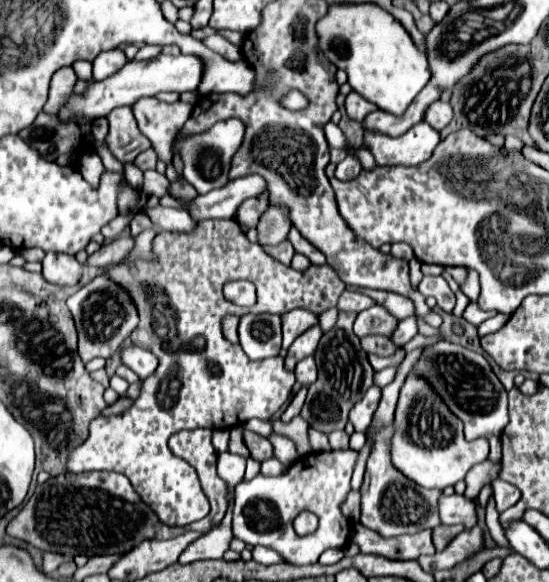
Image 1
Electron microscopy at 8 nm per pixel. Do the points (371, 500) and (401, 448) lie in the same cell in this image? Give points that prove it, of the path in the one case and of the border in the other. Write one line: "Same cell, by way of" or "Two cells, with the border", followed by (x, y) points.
Two cells, with the border (393, 422), (395, 422), (395, 432), (393, 432), (391, 442), (393, 466), (408, 479), (418, 483), (418, 485), (442, 493)

